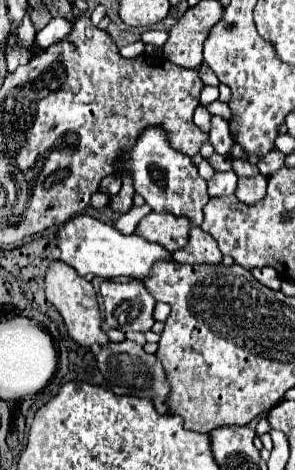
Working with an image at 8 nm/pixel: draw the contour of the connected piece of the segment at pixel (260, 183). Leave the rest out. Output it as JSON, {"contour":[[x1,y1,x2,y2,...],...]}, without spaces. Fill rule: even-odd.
{"contour":[[256,174,256,178,238,178,238,200,244,204,254,204,266,196,266,176]]}

